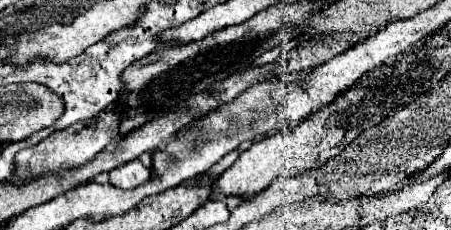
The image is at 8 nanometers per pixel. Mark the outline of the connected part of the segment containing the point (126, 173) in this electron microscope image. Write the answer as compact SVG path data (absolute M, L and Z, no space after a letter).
M134 159L134 161L130 161L130 163L124 163L122 167L112 169L112 171L108 173L108 177L110 177L110 183L112 183L114 187L130 191L130 189L136 189L136 187L144 185L146 181L150 181L152 175L150 175L150 169L146 169L146 167L142 165L142 161Z

